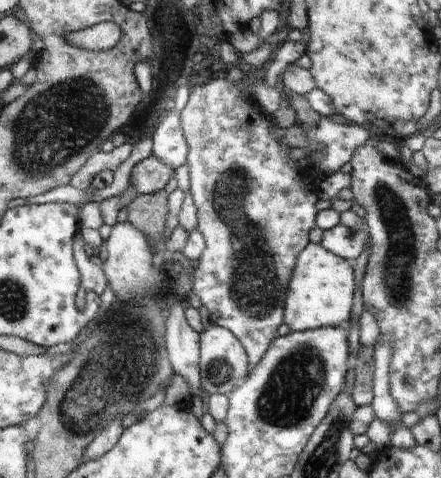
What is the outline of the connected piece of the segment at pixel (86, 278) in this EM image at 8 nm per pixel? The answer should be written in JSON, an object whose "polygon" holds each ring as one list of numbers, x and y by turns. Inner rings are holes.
{"polygon":[[79,231,76,237,74,237,74,243,72,243,74,261,81,275,80,288,75,301,78,309,84,309,84,297,88,295,89,291,94,291,96,295,101,296,108,285,106,276,100,265,94,265,88,259,88,255,84,251,84,241,82,239,83,236]]}

